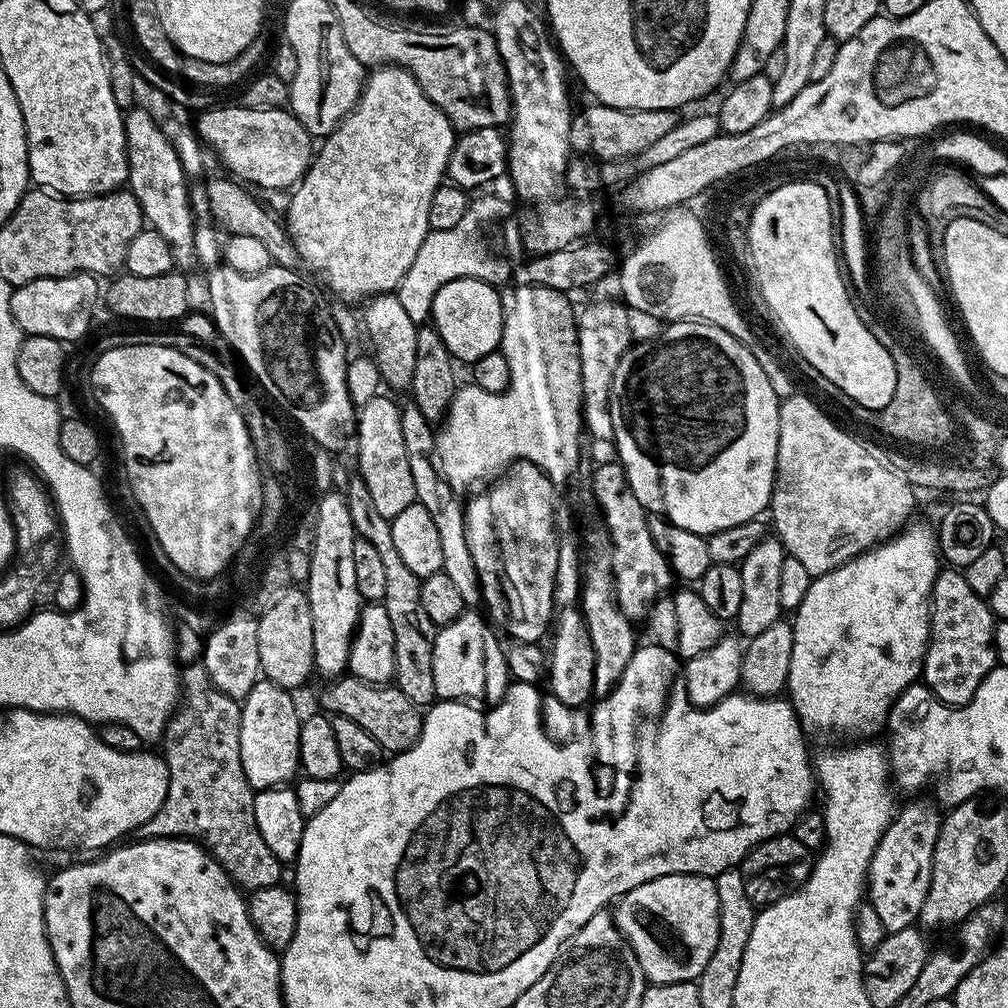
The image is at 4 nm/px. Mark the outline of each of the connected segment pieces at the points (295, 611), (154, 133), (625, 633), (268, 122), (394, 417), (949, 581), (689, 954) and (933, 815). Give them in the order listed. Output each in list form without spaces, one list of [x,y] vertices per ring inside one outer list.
[[[290,587],[261,612],[264,613],[259,613],[256,621],[261,677],[283,688],[297,690],[315,669],[314,629],[308,593],[303,587]]]
[[[133,106],[127,109],[124,117],[124,133],[126,134],[126,150],[128,151],[128,183],[132,197],[142,206],[142,214],[147,227],[153,228],[166,242],[172,251],[172,263],[177,269],[188,270],[196,264],[196,255],[194,254],[194,230],[196,229],[197,217],[192,217],[192,202],[188,198],[188,183],[190,177],[185,172],[182,162],[178,162],[178,154],[174,146],[166,138],[161,121],[155,120],[146,109],[141,106]]]
[[[607,563],[592,564],[589,568],[587,565],[578,607],[584,614],[586,630],[590,630],[590,642],[594,646],[594,693],[597,697],[606,696],[622,678],[626,666],[630,666],[630,658],[634,658],[638,647],[633,621],[622,614],[616,601],[616,584]]]
[[[236,102],[225,108],[210,108],[195,119],[194,127],[201,140],[216,153],[217,161],[245,185],[292,190],[312,164],[314,137],[288,108],[245,108],[243,103]]]
[[[387,394],[370,398],[370,402],[359,405],[356,421],[354,449],[360,463],[358,474],[366,482],[374,498],[374,506],[382,518],[393,520],[406,506],[416,503],[414,478],[410,475],[410,462],[406,458],[406,445],[402,442],[401,405],[395,404]]]
[[[942,570],[936,575],[922,680],[944,704],[959,706],[970,703],[986,674],[997,667],[994,650],[996,626],[987,599],[970,588],[963,571]]]
[[[670,874],[654,878],[619,897],[615,908],[616,929],[632,947],[648,984],[699,980],[710,954],[714,954],[714,946],[718,946],[720,933],[718,890],[713,877]]]
[[[920,798],[909,799],[912,801],[893,815],[892,823],[882,834],[868,867],[866,900],[874,906],[878,918],[882,918],[885,933],[915,925],[920,919],[922,902],[926,902],[930,890],[934,846],[938,842],[942,812],[931,799],[916,799]]]

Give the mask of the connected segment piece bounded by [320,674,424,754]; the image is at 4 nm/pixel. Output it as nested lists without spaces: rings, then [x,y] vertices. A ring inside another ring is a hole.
[[[341,674],[326,684],[320,692],[320,704],[325,708],[321,709],[332,716],[350,718],[350,722],[362,726],[362,730],[366,730],[374,742],[384,747],[385,753],[402,752],[420,736],[424,725],[421,709],[412,704],[400,688],[367,684],[351,674]]]

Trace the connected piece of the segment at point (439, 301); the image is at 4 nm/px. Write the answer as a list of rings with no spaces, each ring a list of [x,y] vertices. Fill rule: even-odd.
[[[462,277],[447,282],[434,294],[430,311],[431,327],[442,334],[446,350],[450,350],[453,361],[461,365],[474,365],[478,358],[486,358],[486,354],[500,348],[500,340],[504,336],[504,302],[501,293],[496,293],[490,284],[487,279]]]

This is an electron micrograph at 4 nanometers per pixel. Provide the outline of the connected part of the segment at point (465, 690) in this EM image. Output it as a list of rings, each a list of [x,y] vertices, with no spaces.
[[[465,610],[460,617],[451,620],[437,631],[434,638],[434,690],[441,700],[462,700],[465,702],[480,702],[501,700],[506,694],[510,683],[506,658],[500,649],[501,637],[494,631],[493,625],[476,610]]]

